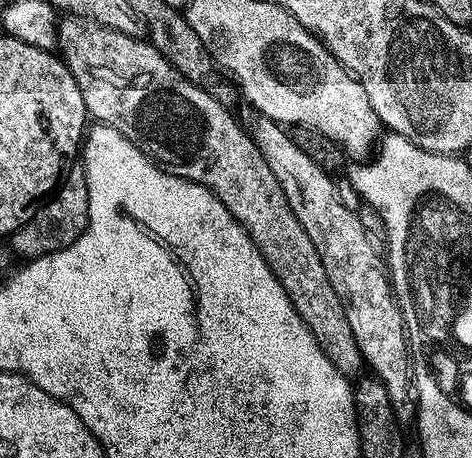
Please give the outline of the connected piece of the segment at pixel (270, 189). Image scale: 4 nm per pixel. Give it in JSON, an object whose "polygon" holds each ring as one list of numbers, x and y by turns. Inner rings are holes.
{"polygon":[[65,16,62,19,55,26,56,49,75,84,79,84,86,115,102,126,115,128,126,142,132,142,150,163,156,164,174,180,197,182,206,190,213,191,218,200,233,213,235,220,248,230,249,237,267,260,271,272,283,284,295,312,299,312,303,324,307,324,319,348,323,348,327,360,331,360,341,374,358,375,360,368,363,368,363,359,359,344,351,332,351,324,347,324,345,303,335,292,323,268,321,253,315,244,311,244,311,236,307,236,303,224,299,224,293,214,279,180,275,180,275,172,271,172,267,160,263,160,248,129,244,125,240,126,207,91,200,90,202,87,198,83,184,78,155,49,152,42,101,26,90,18]]}

